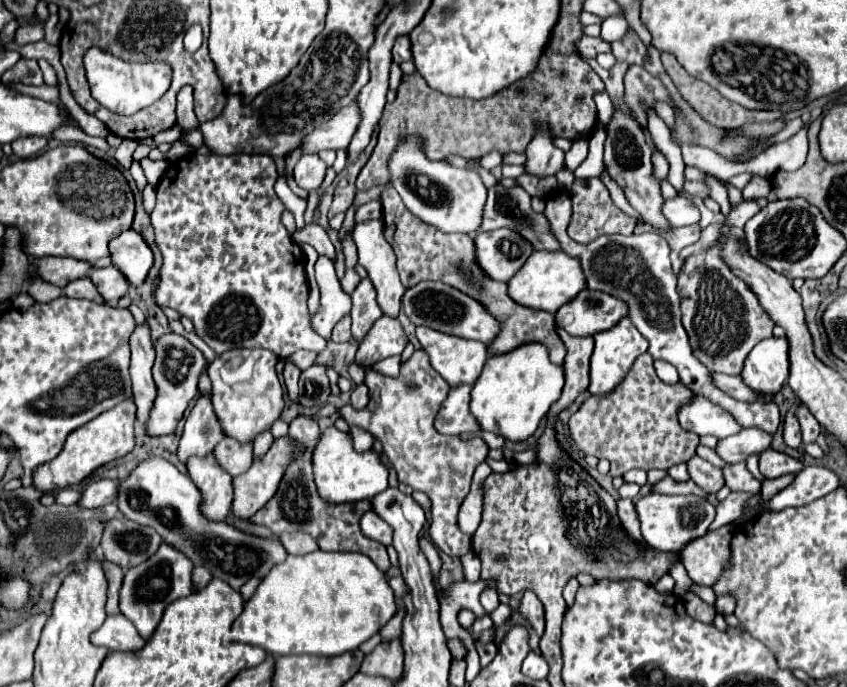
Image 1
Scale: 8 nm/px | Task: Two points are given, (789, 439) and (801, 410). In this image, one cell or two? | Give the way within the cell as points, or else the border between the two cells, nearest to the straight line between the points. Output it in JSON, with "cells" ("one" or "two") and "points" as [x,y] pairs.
{"cells":"two","points":[[794,410],[796,417],[800,422],[803,444]]}

